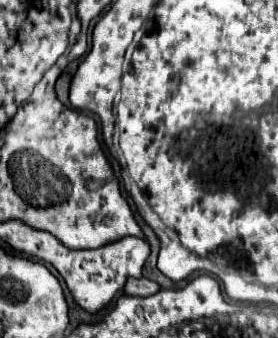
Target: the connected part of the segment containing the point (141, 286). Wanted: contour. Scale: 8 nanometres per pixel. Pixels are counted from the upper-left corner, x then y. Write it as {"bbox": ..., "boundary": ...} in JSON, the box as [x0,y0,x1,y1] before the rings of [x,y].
{"bbox":[124,277,160,297],"boundary":[[[130,277],[126,281],[126,287],[124,287],[126,295],[138,295],[138,297],[148,297],[148,295],[154,295],[158,291],[160,291],[160,285],[150,281],[150,279],[144,279],[144,277],[140,277],[140,279]]]}

